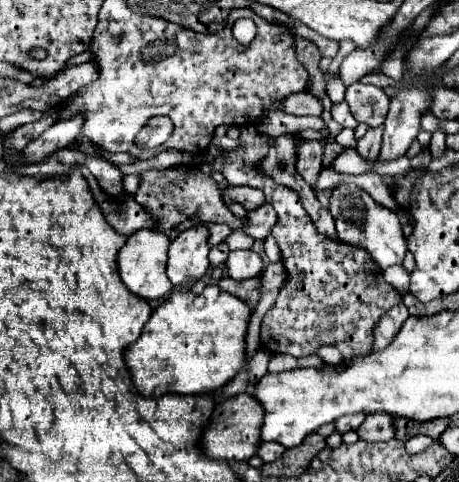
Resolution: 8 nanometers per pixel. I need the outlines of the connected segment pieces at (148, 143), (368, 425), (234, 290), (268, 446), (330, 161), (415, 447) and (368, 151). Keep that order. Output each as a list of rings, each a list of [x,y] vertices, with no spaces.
[[[157,116],[136,135],[134,145],[140,149],[152,149],[160,147],[170,137],[170,119],[166,116]]]
[[[386,413],[366,415],[364,423],[358,427],[360,439],[366,441],[390,441],[394,439],[394,417]]]
[[[224,277],[218,281],[218,287],[222,291],[228,291],[228,293],[244,299],[250,307],[256,307],[256,303],[260,299],[260,277],[244,279],[244,281],[234,281],[230,277]]]
[[[262,443],[260,449],[258,449],[258,455],[264,459],[264,463],[272,463],[272,461],[276,461],[284,451],[286,451],[286,447],[282,447],[280,443]]]
[[[334,141],[334,143],[330,143],[326,149],[324,149],[324,161],[322,161],[322,165],[326,167],[326,169],[330,169],[332,165],[334,165],[334,159],[338,157],[342,153],[342,147]]]
[[[418,435],[418,437],[412,437],[412,439],[406,441],[406,451],[408,451],[410,455],[416,455],[416,453],[424,451],[426,447],[430,447],[430,443],[432,443],[430,437],[426,437],[426,435]]]
[[[382,127],[368,129],[368,133],[362,139],[358,139],[358,145],[356,145],[358,155],[366,161],[374,161],[380,151],[380,139],[382,139]]]

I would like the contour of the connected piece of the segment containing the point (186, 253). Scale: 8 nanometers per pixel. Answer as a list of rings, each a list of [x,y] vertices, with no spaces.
[[[198,225],[182,231],[170,245],[168,259],[168,279],[174,287],[184,285],[188,281],[198,281],[206,275],[208,263],[208,227]]]

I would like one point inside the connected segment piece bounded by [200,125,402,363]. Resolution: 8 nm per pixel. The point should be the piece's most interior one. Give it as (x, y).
(334, 295)

